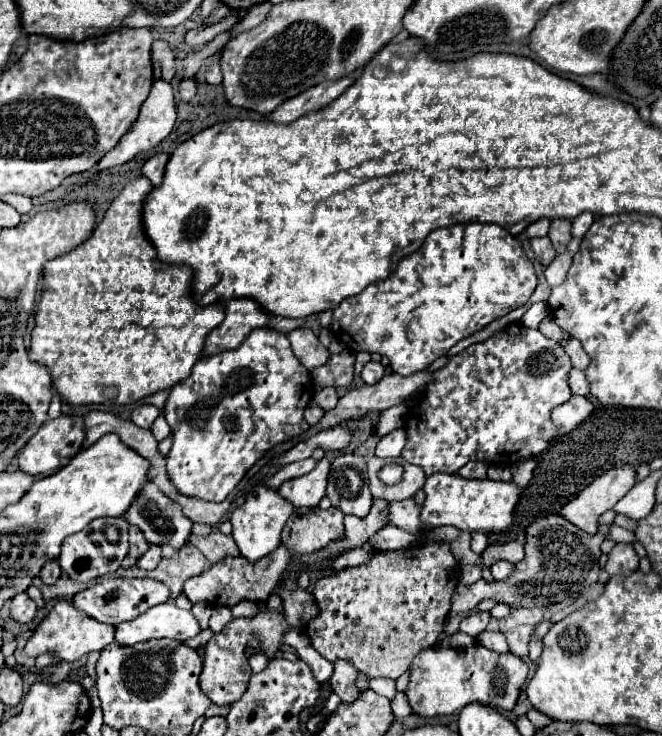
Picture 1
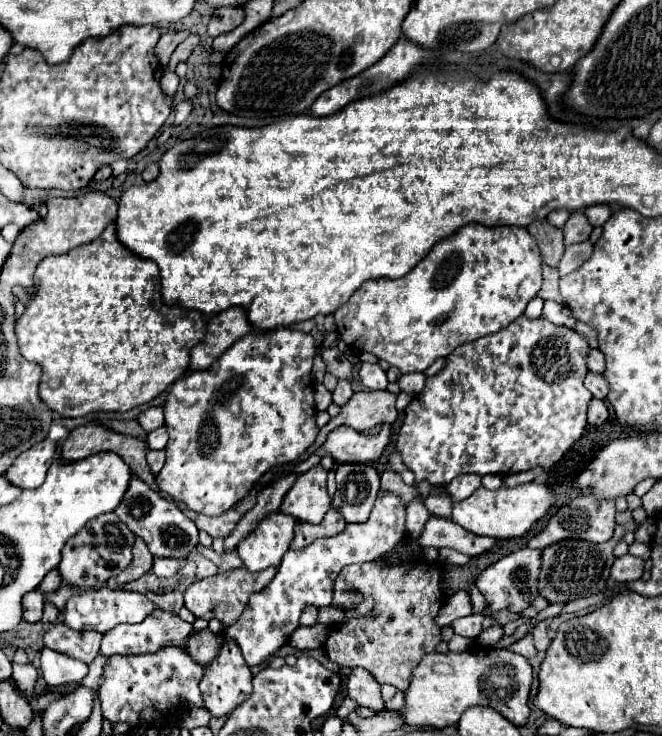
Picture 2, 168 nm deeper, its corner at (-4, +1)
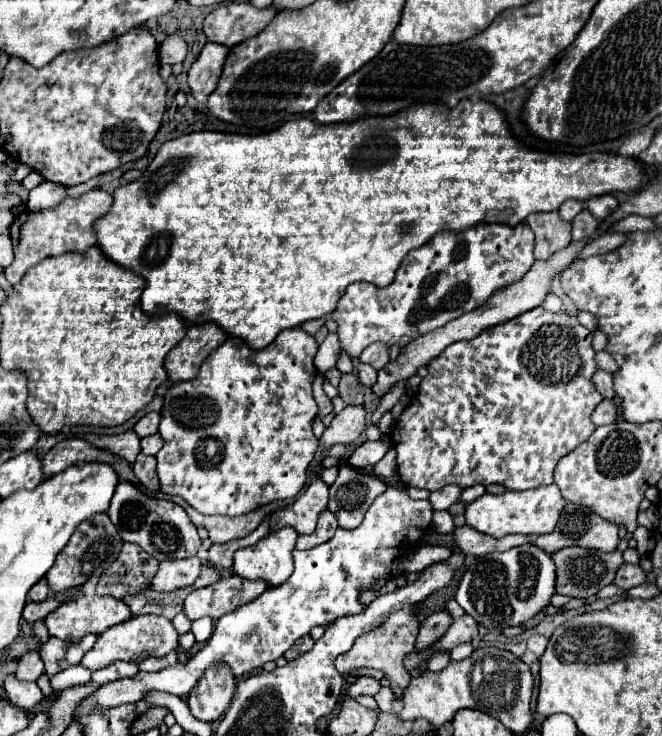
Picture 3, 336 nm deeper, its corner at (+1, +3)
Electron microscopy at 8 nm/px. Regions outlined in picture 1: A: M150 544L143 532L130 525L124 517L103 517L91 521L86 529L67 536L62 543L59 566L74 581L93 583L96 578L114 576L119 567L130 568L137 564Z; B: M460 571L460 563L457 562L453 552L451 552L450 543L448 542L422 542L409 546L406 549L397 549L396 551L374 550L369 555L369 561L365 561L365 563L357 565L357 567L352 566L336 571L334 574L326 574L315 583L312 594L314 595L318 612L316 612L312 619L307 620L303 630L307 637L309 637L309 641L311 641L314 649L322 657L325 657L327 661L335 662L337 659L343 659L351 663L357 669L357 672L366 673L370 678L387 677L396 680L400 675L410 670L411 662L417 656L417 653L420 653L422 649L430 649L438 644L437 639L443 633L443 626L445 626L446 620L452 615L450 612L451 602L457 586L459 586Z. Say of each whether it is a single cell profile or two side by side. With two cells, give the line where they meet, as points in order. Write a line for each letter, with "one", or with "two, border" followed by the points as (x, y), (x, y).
A: two, border (130, 525), (127, 528), (128, 551), (122, 559), (122, 566)
B: one

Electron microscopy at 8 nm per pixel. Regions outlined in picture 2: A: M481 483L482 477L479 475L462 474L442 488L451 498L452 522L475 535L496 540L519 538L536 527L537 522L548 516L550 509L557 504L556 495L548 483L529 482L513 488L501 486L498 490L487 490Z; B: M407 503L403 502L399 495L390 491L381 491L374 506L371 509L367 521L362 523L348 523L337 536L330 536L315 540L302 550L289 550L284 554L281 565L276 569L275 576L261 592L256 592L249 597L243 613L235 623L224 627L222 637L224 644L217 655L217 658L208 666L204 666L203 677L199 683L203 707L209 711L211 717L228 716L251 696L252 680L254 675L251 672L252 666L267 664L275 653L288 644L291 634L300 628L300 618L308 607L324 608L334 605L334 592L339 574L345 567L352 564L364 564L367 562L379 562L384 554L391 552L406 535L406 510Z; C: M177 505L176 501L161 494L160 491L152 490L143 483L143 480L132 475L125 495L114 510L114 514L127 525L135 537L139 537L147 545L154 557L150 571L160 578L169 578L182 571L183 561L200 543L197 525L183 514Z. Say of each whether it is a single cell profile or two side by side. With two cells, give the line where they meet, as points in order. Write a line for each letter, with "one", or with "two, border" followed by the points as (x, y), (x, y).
A: two, border (481, 487), (475, 489), (465, 499), (452, 503)
B: two, border (224, 641), (232, 642), (239, 649), (242, 658), (250, 667)
C: two, border (154, 557), (176, 558), (182, 561)

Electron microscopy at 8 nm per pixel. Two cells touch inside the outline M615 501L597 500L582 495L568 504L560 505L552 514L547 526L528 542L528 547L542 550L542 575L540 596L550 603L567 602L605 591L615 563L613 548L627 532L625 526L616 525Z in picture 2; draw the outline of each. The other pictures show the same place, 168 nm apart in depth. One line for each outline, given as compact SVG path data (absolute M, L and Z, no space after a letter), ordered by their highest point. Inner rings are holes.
M582 495L568 504L560 505L559 510L552 514L547 526L528 542L532 549L544 550L558 542L576 539L601 544L611 540L616 532L616 509L615 501L597 500L594 496Z
M616 525L614 536L606 543L595 544L585 540L569 539L544 548L542 575L539 578L540 596L544 596L544 599L550 603L560 602L566 605L567 602L577 600L577 598L603 593L610 580L611 567L616 560L613 556L613 548L623 539L625 532L627 532L625 526Z

